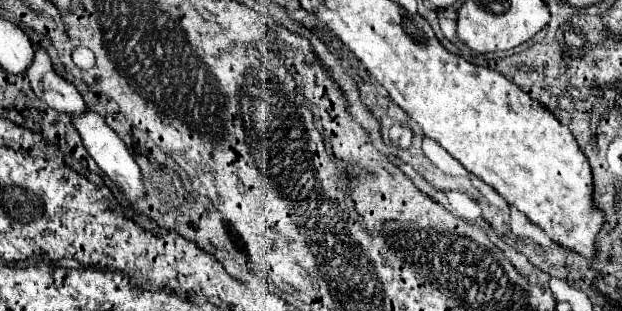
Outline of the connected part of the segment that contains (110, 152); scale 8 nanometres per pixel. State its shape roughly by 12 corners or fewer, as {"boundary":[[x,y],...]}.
{"boundary":[[96,111],[72,115],[88,155],[126,193],[144,197],[140,167]]}

